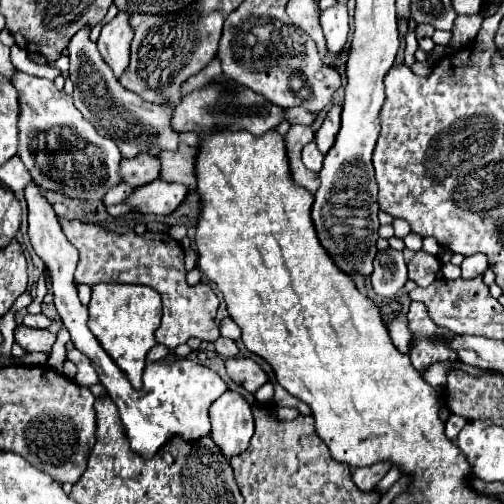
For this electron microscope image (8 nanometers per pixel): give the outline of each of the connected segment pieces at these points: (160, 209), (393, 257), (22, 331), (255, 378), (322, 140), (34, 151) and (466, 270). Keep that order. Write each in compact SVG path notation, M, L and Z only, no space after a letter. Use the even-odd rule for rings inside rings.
M155 180L141 188L135 188L125 204L143 214L171 214L183 202L185 194L187 188L181 184Z
M379 250L373 260L373 268L375 270L371 274L371 284L381 298L393 298L397 290L401 290L407 282L407 266L403 252L399 250Z
M17 326L15 328L15 342L27 350L27 352L51 352L51 346L55 342L55 334L41 328L27 328Z
M227 358L225 368L231 380L245 386L249 392L257 392L269 380L265 370L251 358Z
M333 106L329 112L327 112L327 118L323 120L321 128L315 132L315 144L317 148L327 154L331 150L331 146L335 144L335 138L337 138L337 132L339 132L339 122L341 120L341 108L339 106Z
M17 72L13 76L13 84L15 84L17 92L19 92L19 102L21 102L19 150L17 150L17 156L23 160L23 164L31 172L31 178L33 178L35 184L39 184L41 188L47 188L47 190L61 192L61 194L65 194L69 198L97 200L97 198L103 198L103 194L105 194L105 190L109 190L109 186L121 182L119 174L117 174L117 162L121 160L119 148L115 146L115 142L111 142L111 138L101 136L81 116L81 112L73 106L71 96L67 96L65 92L59 92L51 80L35 78L35 76L29 76L25 72ZM51 168L55 172L59 172L59 178L49 178Z
M475 254L475 256L467 256L461 264L461 276L463 278L475 278L477 274L483 274L489 268L487 256L485 254Z

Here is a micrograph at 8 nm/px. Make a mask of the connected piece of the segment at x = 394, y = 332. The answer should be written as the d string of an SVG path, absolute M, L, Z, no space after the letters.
M399 314L399 316L391 322L389 334L391 334L391 340L393 340L395 348L397 348L399 352L405 352L405 354L407 354L407 352L409 352L411 334L409 334L409 330L407 330L407 318L405 318L403 314Z

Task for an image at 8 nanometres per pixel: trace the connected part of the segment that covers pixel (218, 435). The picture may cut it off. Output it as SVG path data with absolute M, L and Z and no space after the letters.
M233 390L221 394L209 408L211 438L227 458L241 454L253 436L253 414L249 402Z

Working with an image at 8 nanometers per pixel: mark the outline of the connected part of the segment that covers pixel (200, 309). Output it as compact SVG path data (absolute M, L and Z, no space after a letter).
M61 220L67 240L79 250L79 264L75 270L77 284L95 286L99 282L123 282L123 284L147 284L155 288L163 298L163 318L155 332L155 340L167 348L185 344L191 336L215 342L219 328L215 314L219 300L209 284L189 286L185 282L183 248L169 232L145 232L145 234L113 234L101 226L85 224L79 220Z

